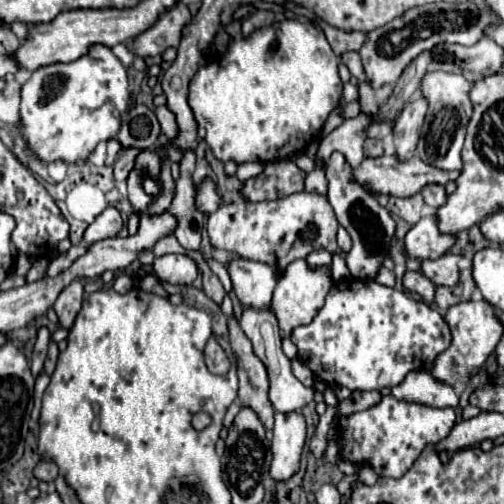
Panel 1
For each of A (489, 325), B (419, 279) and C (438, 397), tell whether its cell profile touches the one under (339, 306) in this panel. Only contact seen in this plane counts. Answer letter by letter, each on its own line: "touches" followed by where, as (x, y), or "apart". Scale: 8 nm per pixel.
A: touches (447, 344)
B: touches (427, 303)
C: touches (408, 373)

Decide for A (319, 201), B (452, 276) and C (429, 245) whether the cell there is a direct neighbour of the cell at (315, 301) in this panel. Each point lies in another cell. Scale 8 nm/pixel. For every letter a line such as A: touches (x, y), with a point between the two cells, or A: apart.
A: touches (288, 264)
B: apart
C: apart

